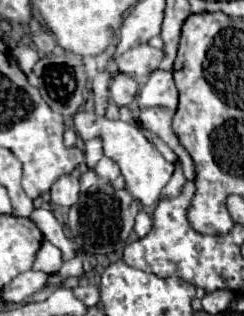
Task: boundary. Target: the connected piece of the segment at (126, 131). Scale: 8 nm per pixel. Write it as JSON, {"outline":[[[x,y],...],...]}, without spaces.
{"outline":[[[77,112],[75,114],[75,130],[79,132],[79,136],[83,140],[91,140],[93,136],[101,136],[103,138],[103,144],[105,144],[105,150],[109,152],[109,148],[113,150],[117,144],[119,144],[119,168],[121,168],[121,174],[125,178],[125,184],[127,184],[127,190],[143,204],[143,206],[155,206],[159,202],[159,196],[161,196],[161,190],[165,188],[165,184],[169,182],[171,174],[173,174],[173,164],[167,162],[161,152],[143,136],[143,132],[129,124],[129,122],[123,122],[123,120],[107,120],[107,118],[101,118],[93,112]]]}

